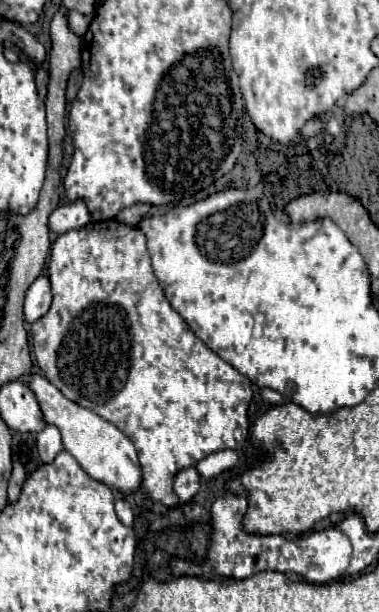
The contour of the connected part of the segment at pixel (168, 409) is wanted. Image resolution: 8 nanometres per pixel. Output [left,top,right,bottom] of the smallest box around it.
[32,221,252,507]

